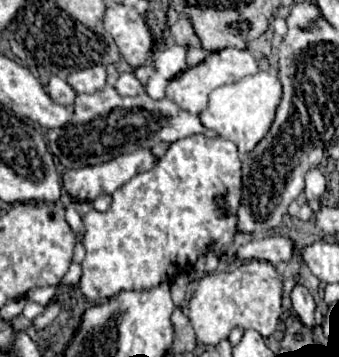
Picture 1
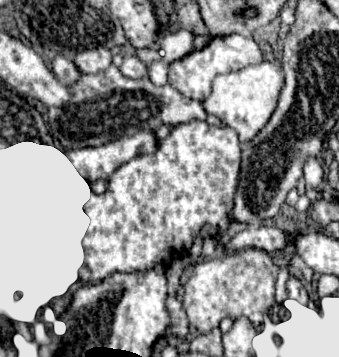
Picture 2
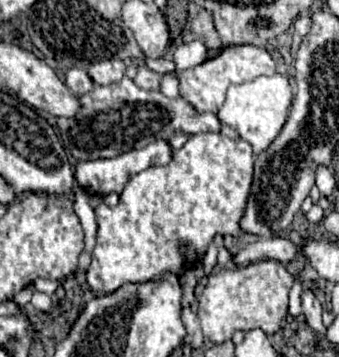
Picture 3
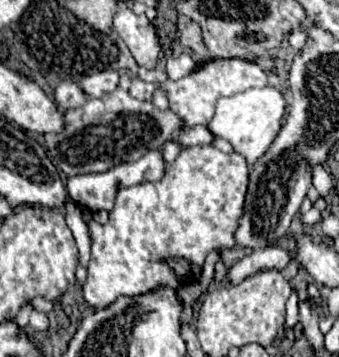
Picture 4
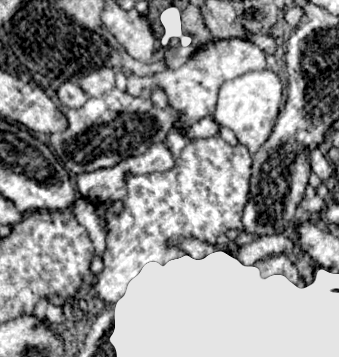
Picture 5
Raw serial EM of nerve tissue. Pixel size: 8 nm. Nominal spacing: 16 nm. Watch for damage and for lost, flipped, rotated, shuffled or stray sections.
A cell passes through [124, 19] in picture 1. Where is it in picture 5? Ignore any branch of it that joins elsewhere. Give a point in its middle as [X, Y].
[133, 30]

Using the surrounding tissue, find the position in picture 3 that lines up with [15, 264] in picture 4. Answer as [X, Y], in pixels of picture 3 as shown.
[18, 248]

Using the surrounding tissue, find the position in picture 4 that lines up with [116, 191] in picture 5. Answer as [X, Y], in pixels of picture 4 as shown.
[104, 202]

